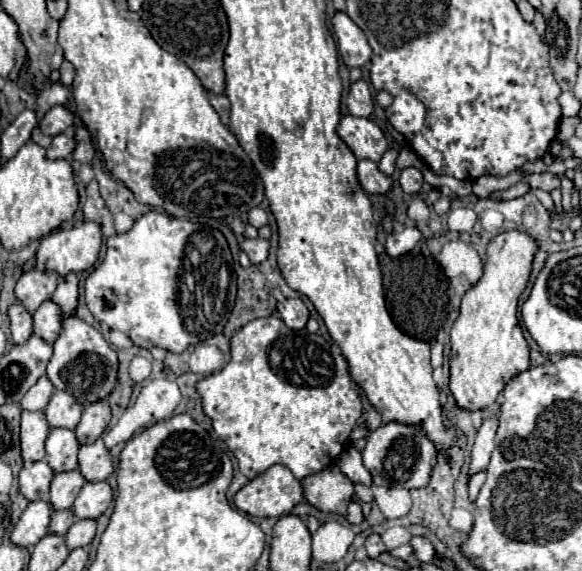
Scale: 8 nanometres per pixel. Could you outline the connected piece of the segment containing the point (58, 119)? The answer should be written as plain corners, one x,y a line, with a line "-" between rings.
55,105
51,111
45,113
41,121
41,131
55,137
67,131
73,125
73,111
67,105

